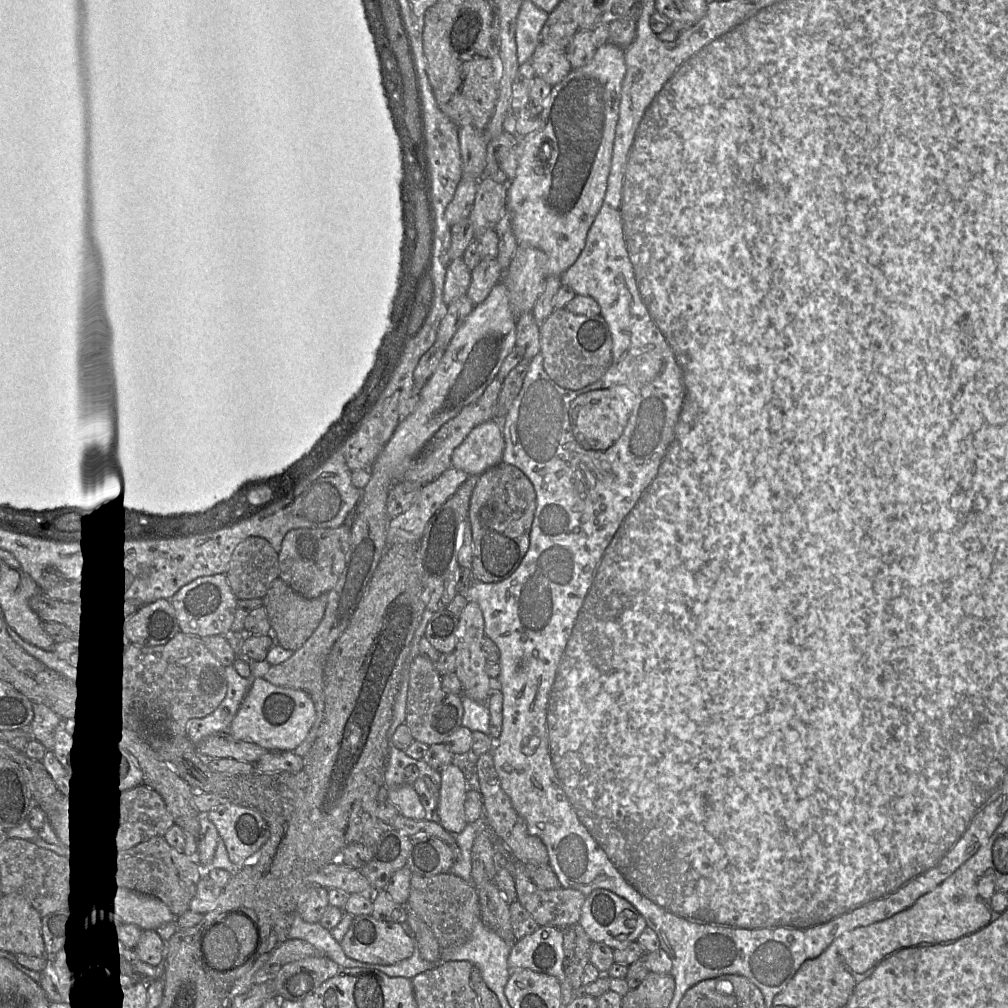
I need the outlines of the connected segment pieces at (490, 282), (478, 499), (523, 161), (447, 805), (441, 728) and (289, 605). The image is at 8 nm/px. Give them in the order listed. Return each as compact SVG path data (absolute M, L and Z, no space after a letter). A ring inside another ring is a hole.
M481 259L471 271L471 282L466 295L475 307L488 297L493 287L500 281L502 270L497 259Z
M503 462L479 475L468 509L473 541L471 570L475 582L498 582L515 572L529 547L535 510L533 484L517 467Z
M607 42L597 48L593 59L587 65L578 69L572 69L562 81L551 88L551 92L545 99L543 110L539 115L539 128L524 137L519 138L516 175L512 183L507 187L507 211L511 216L513 233L518 244L538 248L546 254L547 276L561 276L571 265L575 263L585 247L589 229L591 228L602 206L611 168L615 131L619 115L621 87L625 73L625 49L622 49L610 42ZM546 143L550 147L550 153L548 158L545 161L542 161L540 154Z
M453 764L442 769L440 775L439 823L451 834L458 834L468 825L465 816L467 781L462 771Z
M418 655L410 665L409 688L406 701L405 725L415 741L427 745L443 744L462 726L462 695L451 694L442 688L442 676L435 664Z
M276 578L270 584L262 600L262 606L269 619L274 644L295 652L303 646L321 622L327 605L328 593L308 600L294 592L283 580Z

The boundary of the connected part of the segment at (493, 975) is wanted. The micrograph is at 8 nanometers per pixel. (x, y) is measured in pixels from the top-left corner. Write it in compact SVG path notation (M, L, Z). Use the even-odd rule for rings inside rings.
M479 920L468 941L464 944L442 950L441 961L467 960L471 962L474 966L478 967L486 985L497 997L504 998L505 1002L508 1002L504 990L512 972L508 967L508 958L511 949L512 945L505 942L496 932Z

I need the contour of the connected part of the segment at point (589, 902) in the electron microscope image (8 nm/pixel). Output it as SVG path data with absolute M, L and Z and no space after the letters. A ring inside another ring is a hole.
M595 889L585 899L579 924L591 941L605 943L613 949L637 941L647 927L644 917L626 899L607 889Z

